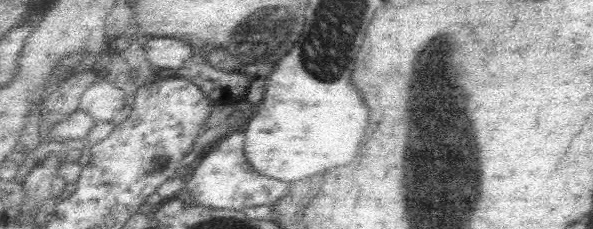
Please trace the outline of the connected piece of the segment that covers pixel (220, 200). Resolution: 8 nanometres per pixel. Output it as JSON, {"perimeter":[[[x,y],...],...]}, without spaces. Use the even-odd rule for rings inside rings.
{"perimeter":[[[243,128],[233,134],[229,133],[213,142],[198,158],[184,182],[185,190],[189,190],[195,205],[217,210],[245,211],[256,206],[273,207],[277,200],[281,200],[289,192],[287,182],[279,182],[251,170],[243,154],[245,139]]]}

